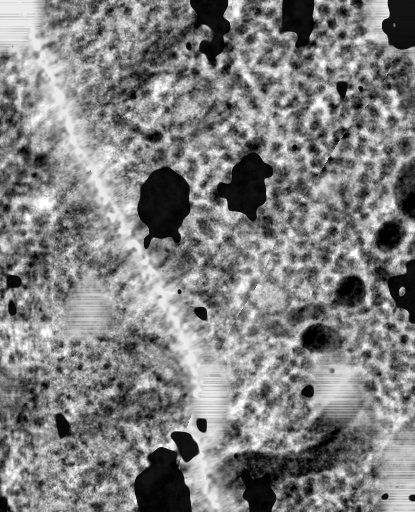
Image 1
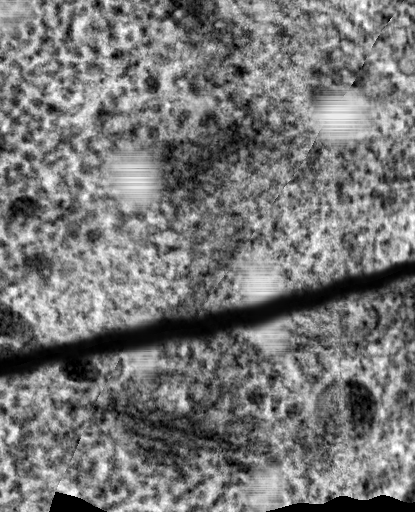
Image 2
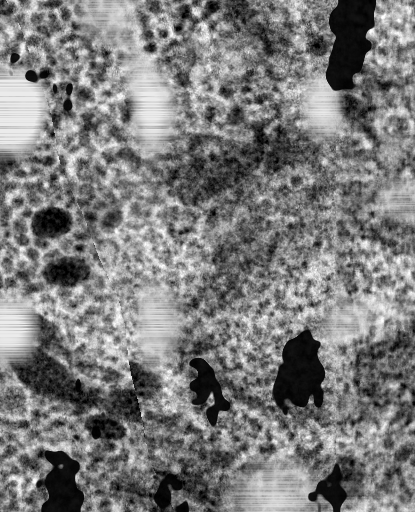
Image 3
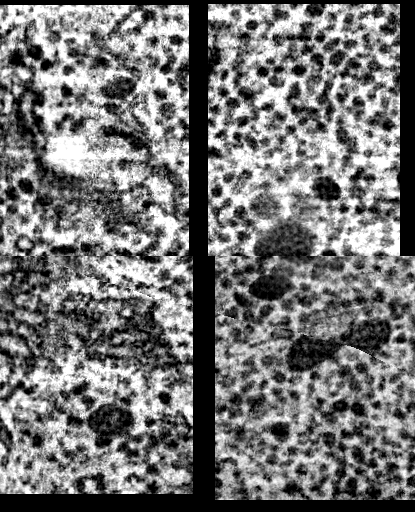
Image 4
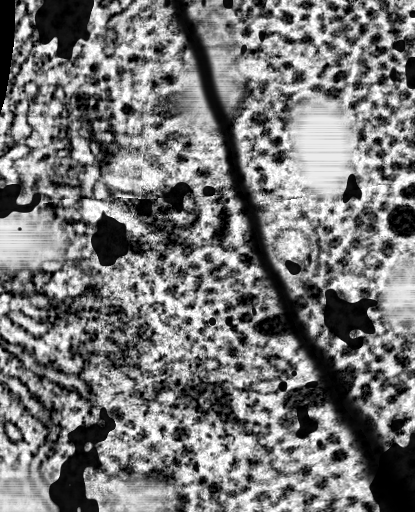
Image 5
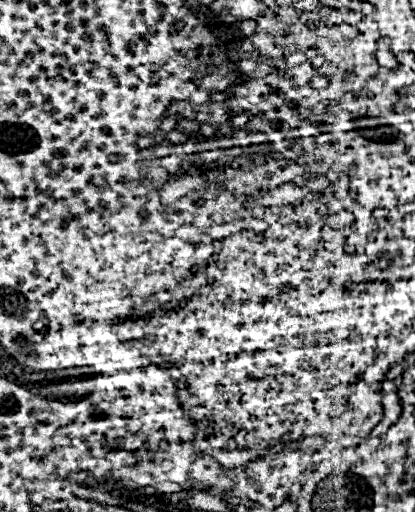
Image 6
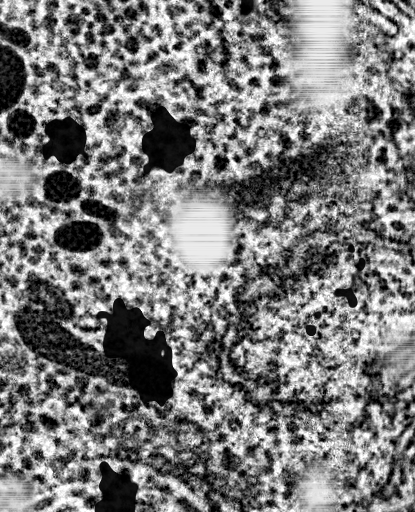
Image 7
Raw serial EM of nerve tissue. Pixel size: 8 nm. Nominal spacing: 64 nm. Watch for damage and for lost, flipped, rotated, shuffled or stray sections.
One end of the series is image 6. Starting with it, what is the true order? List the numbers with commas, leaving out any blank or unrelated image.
6, 2, 3, 7, 1, 5, 4

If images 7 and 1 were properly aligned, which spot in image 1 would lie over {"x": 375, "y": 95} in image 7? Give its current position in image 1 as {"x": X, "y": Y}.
{"x": 51, "y": 120}

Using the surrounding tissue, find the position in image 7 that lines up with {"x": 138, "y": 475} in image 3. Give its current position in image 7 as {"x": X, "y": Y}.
{"x": 136, "y": 443}

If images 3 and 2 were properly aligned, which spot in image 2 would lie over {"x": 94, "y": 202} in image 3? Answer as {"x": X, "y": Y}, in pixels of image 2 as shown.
{"x": 75, "y": 217}

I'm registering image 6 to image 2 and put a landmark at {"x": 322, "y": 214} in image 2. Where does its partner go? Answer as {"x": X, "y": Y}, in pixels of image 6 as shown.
{"x": 326, "y": 261}

